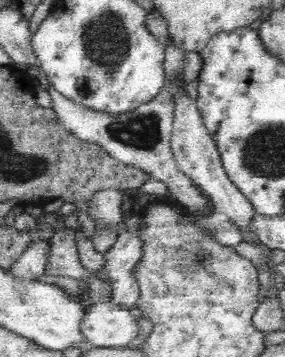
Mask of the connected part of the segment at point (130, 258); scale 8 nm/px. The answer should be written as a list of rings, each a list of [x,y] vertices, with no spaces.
[[[137,232],[118,234],[117,241],[104,254],[106,257],[106,282],[112,284],[112,301],[122,307],[132,309],[136,307],[141,297],[141,290],[136,277],[131,276],[131,268],[136,266],[142,258],[144,239]]]

